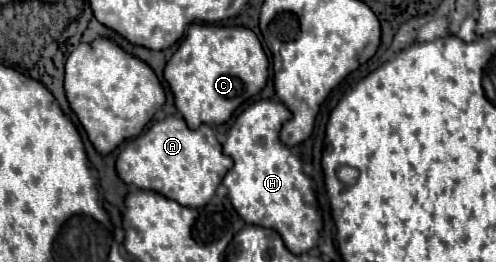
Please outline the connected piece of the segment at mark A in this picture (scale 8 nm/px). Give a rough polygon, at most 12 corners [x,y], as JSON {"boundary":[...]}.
{"boundary":[[170,115],[116,159],[126,185],[202,207],[232,159]]}

